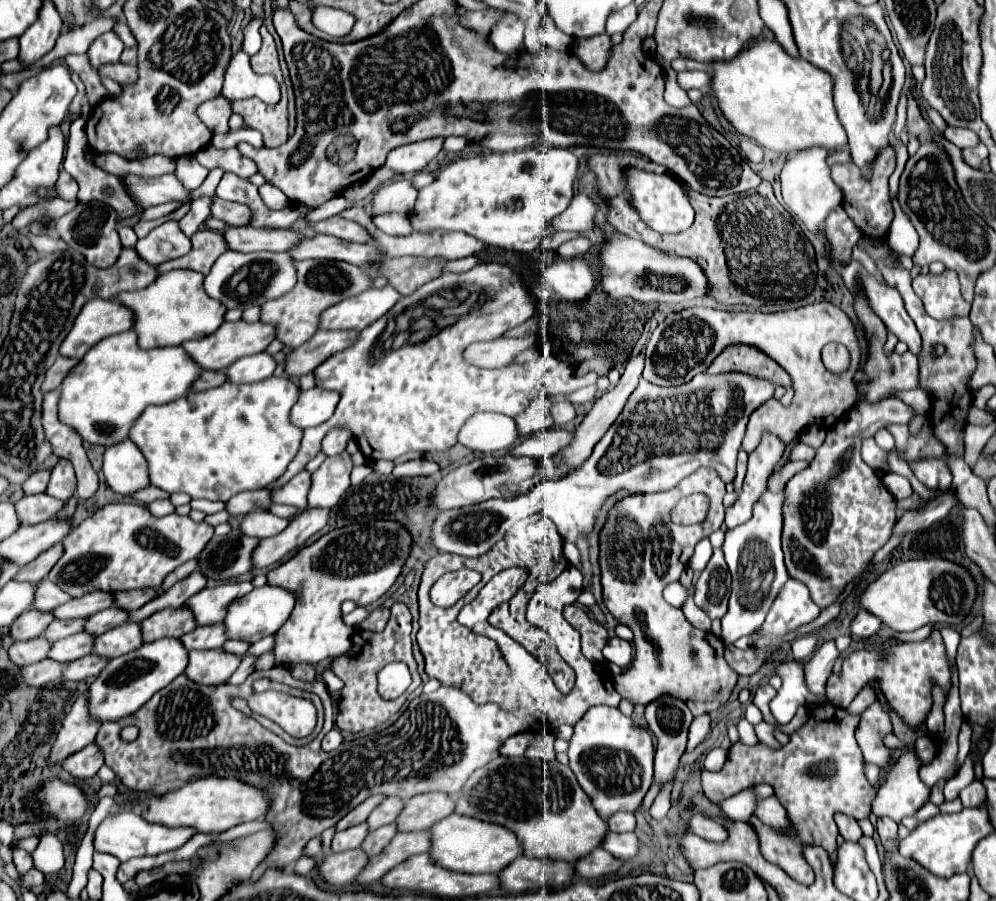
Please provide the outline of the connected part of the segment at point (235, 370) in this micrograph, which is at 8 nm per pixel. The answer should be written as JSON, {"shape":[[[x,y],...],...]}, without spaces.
{"shape":[[[260,352],[256,356],[244,356],[226,368],[226,378],[234,384],[254,384],[274,374],[276,362],[270,354]]]}

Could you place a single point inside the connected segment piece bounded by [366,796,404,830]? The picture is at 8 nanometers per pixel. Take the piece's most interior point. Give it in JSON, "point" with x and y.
{"point":[385,813]}

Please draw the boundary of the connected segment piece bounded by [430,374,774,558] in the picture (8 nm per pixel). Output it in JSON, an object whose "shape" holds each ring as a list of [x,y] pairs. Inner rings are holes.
{"shape":[[[698,374],[690,382],[680,386],[652,386],[644,378],[640,378],[638,388],[630,394],[626,406],[620,416],[608,428],[604,438],[594,446],[590,458],[574,472],[560,480],[542,480],[532,486],[528,494],[516,496],[512,500],[486,500],[482,504],[474,504],[468,508],[438,512],[436,520],[430,526],[430,542],[440,552],[452,552],[460,556],[480,556],[488,552],[498,540],[504,538],[504,532],[516,520],[522,520],[530,514],[544,512],[548,514],[558,532],[566,542],[576,542],[578,538],[588,538],[594,530],[596,518],[604,502],[616,494],[618,490],[626,490],[628,494],[644,494],[644,492],[664,492],[674,488],[682,478],[690,476],[698,468],[712,468],[720,474],[720,478],[728,484],[736,476],[736,456],[744,438],[744,430],[750,414],[774,396],[774,384],[768,380],[760,380],[748,374]]]}

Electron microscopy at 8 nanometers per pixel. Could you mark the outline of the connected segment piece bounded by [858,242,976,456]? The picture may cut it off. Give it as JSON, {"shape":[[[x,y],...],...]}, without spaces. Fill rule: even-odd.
{"shape":[[[862,242],[858,244],[860,248],[864,248],[876,262],[876,266],[880,268],[884,280],[888,286],[896,288],[904,300],[904,308],[910,314],[910,318],[914,320],[918,332],[922,334],[922,352],[918,356],[920,360],[920,386],[932,396],[932,412],[930,412],[930,422],[936,428],[934,434],[940,438],[940,442],[948,448],[948,454],[956,454],[962,456],[964,454],[964,442],[962,442],[962,430],[966,424],[966,410],[970,406],[970,390],[968,390],[968,378],[972,374],[972,370],[976,368],[976,356],[974,356],[974,332],[972,332],[972,324],[968,318],[956,318],[956,320],[948,320],[948,322],[938,322],[934,318],[930,318],[924,312],[924,306],[920,302],[920,298],[914,294],[912,286],[910,286],[910,272],[900,268],[900,266],[892,266],[886,260],[886,252],[888,246],[880,246],[880,248],[866,248]],[[936,344],[946,344],[946,354],[942,356],[934,356],[934,346]]]}

